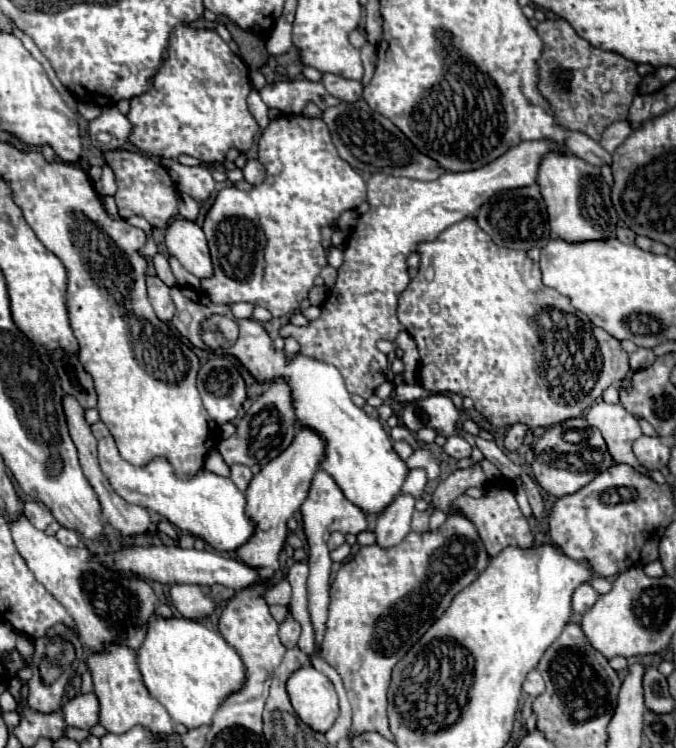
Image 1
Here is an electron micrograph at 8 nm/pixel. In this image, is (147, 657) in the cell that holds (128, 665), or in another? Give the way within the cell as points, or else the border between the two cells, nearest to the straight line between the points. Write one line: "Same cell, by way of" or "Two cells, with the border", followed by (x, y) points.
Two cells, with the border (137, 652), (138, 665), (143, 682), (146, 684), (148, 691), (166, 708), (168, 715), (170, 715), (174, 723)

